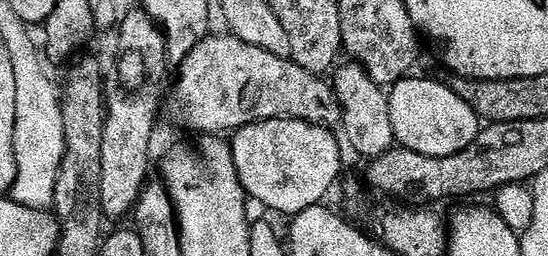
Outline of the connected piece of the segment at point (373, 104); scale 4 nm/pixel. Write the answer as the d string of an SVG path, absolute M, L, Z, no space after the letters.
M348 60L345 63L345 66L337 65L330 78L330 85L335 90L340 105L342 131L344 130L345 134L343 137L346 142L348 137L354 153L361 154L364 160L371 160L382 156L397 145L394 124L390 124L388 94L385 87L374 84L374 80L370 80L370 76L360 67L359 62Z

